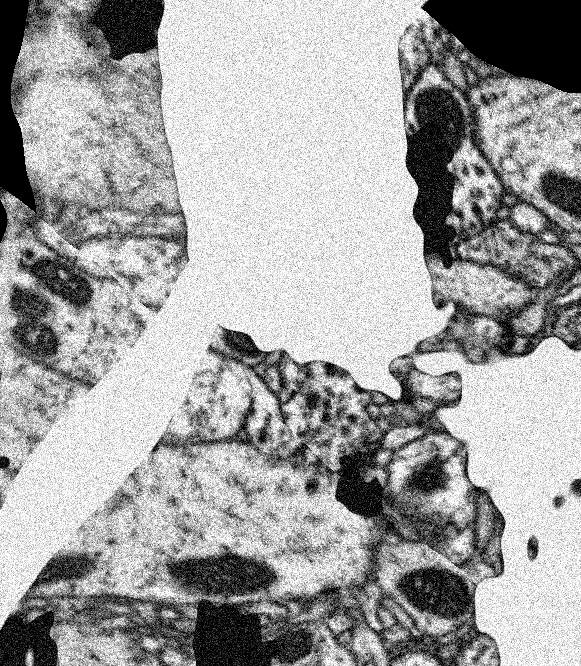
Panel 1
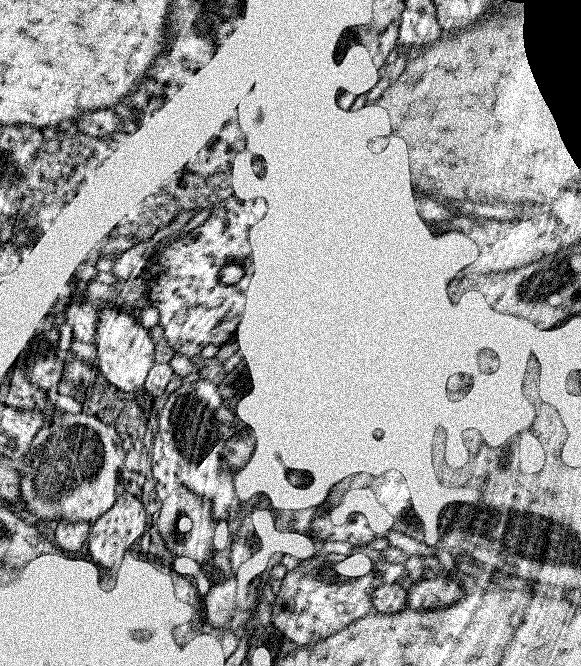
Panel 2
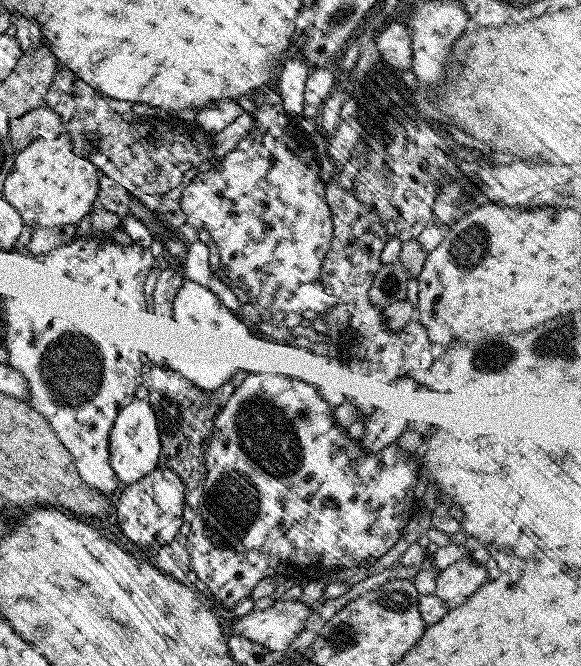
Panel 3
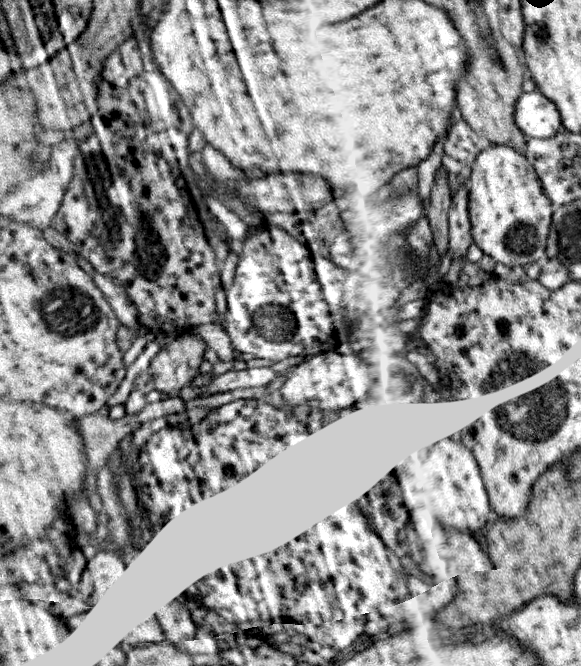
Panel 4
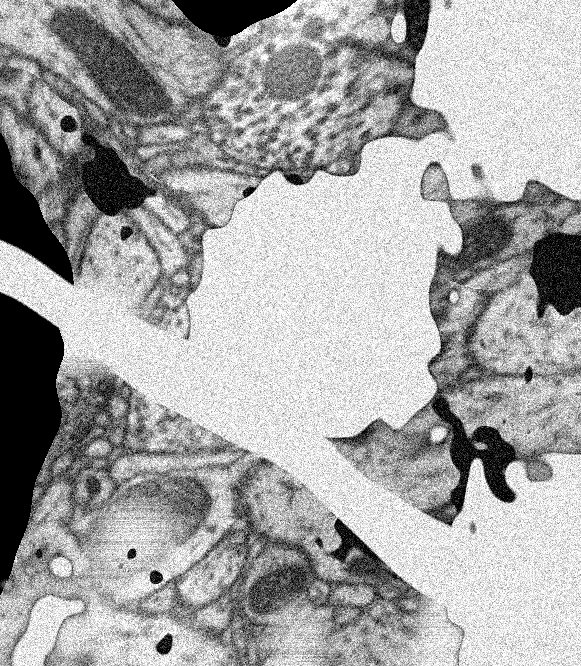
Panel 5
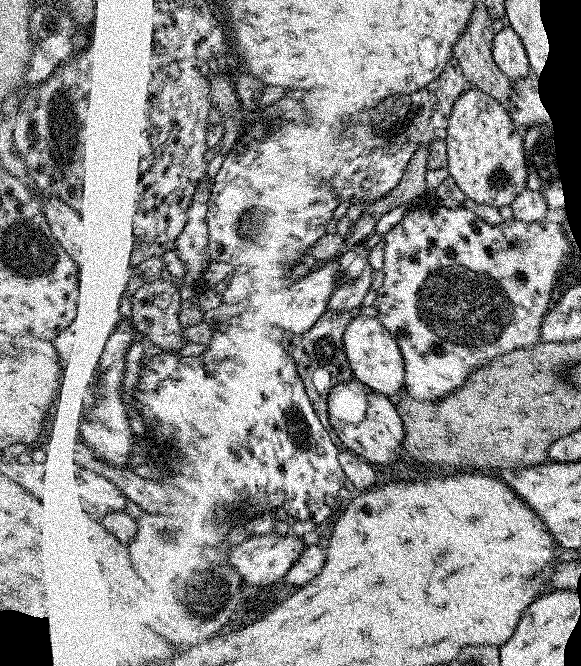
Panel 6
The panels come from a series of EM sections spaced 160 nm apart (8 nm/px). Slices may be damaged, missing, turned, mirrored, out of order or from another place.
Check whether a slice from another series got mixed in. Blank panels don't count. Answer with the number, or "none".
none

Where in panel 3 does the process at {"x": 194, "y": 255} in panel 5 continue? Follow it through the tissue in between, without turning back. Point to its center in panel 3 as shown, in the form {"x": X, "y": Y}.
{"x": 196, "y": 313}

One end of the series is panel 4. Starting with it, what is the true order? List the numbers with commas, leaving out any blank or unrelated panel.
4, 6, 3, 2, 1, 5

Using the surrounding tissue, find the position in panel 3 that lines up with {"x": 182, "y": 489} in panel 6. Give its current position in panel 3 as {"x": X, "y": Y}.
{"x": 396, "y": 563}

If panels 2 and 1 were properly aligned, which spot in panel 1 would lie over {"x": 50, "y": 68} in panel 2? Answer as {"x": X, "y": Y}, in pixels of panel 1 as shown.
{"x": 551, "y": 181}

